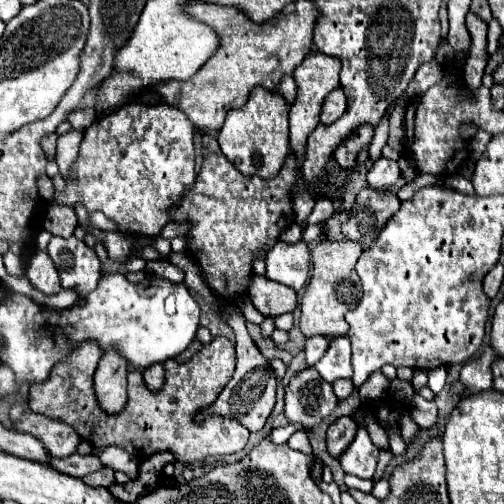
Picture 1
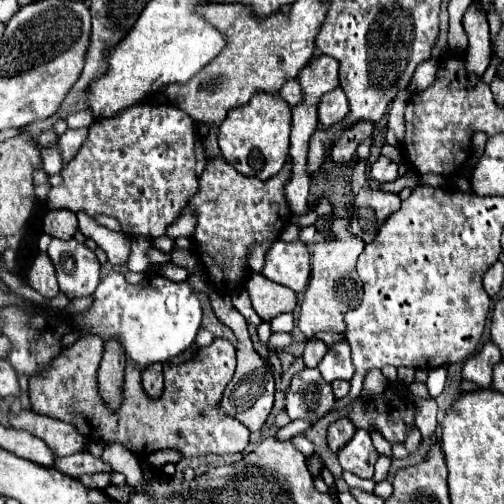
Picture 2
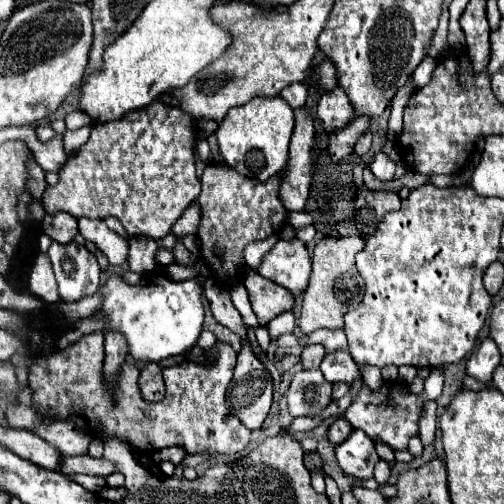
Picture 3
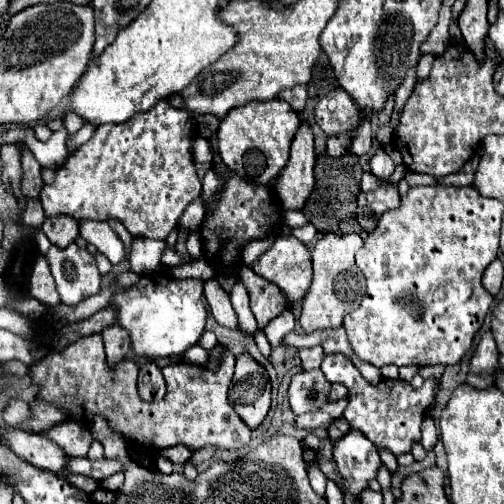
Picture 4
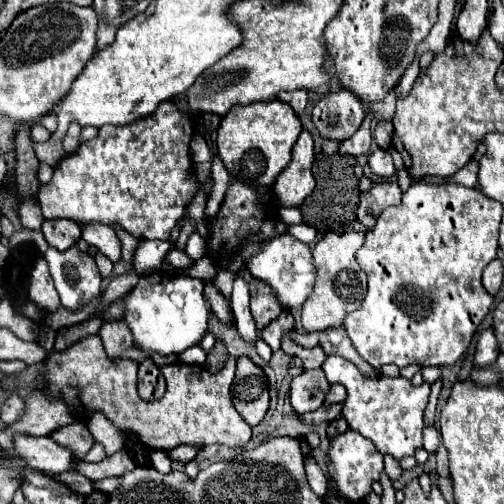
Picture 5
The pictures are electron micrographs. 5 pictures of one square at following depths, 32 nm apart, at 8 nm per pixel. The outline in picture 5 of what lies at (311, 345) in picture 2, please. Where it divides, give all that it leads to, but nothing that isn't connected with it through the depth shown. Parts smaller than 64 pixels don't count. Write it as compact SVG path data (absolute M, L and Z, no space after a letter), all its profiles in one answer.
M286 334L286 338L282 340L282 350L288 352L288 354L292 354L292 356L298 356L298 358L302 360L304 370L320 368L322 362L324 362L324 356L326 356L320 346L316 346L316 348L300 348L300 346L296 346L294 342L288 340L288 334Z

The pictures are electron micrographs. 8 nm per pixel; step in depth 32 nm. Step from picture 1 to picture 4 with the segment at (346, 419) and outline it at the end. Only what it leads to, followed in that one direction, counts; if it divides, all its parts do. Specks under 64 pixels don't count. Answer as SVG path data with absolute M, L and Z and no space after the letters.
M338 418L338 420L334 420L334 422L330 424L328 436L330 436L332 442L336 442L336 440L340 440L342 436L346 436L348 430L350 430L350 424L346 422L346 418Z

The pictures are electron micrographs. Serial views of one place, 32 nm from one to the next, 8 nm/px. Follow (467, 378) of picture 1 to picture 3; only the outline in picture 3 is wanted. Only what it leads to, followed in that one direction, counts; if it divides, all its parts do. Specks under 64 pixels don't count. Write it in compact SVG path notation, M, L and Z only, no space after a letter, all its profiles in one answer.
M486 338L480 344L478 352L474 352L472 358L468 360L468 364L466 364L466 376L472 376L478 382L486 384L486 382L492 380L492 372L494 372L494 368L498 364L500 364L500 352L498 352L494 340Z

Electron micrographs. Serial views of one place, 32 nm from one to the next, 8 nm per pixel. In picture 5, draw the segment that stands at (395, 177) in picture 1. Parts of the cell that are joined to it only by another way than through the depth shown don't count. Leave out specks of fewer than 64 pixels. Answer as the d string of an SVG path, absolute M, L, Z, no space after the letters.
M378 148L376 152L372 152L368 156L368 164L370 164L372 172L376 176L380 176L380 178L390 178L394 174L394 170L396 170L394 164L392 164L392 156L382 148Z

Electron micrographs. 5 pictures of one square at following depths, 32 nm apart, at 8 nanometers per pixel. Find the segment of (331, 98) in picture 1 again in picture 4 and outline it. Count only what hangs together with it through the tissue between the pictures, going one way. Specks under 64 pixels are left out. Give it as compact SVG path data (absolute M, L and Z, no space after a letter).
M334 88L324 94L316 106L316 122L326 132L326 136L342 134L356 128L360 116L362 112L342 88Z

